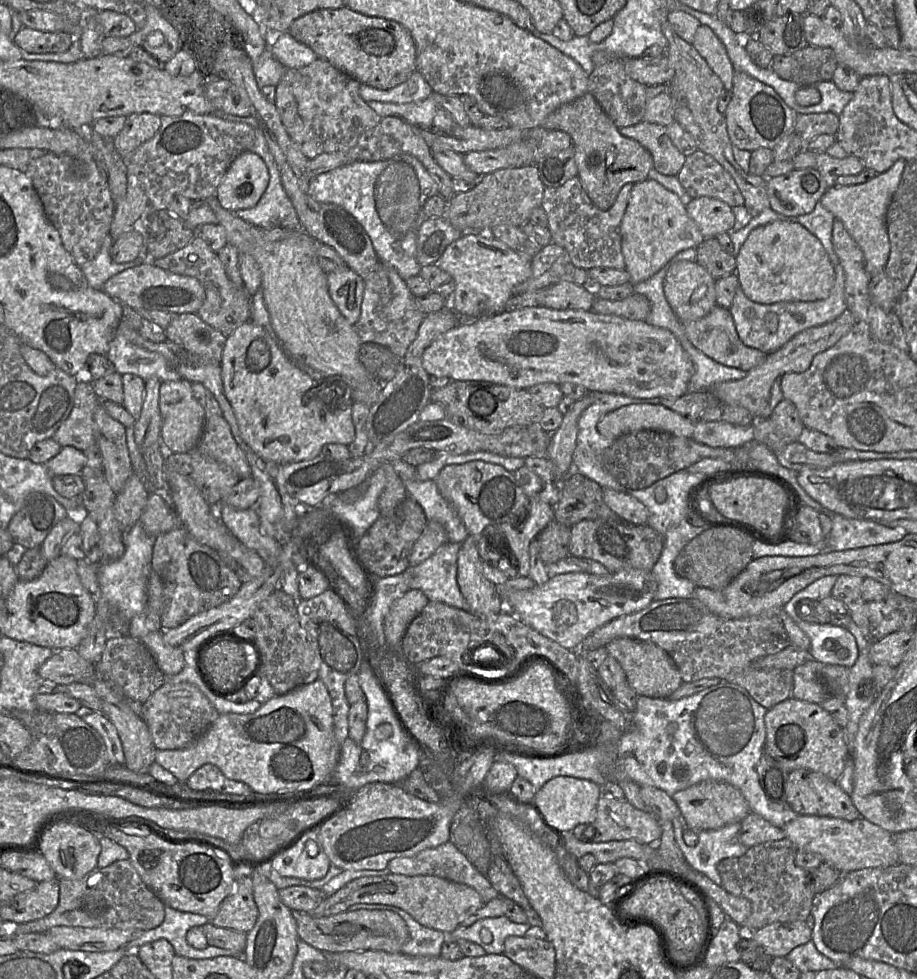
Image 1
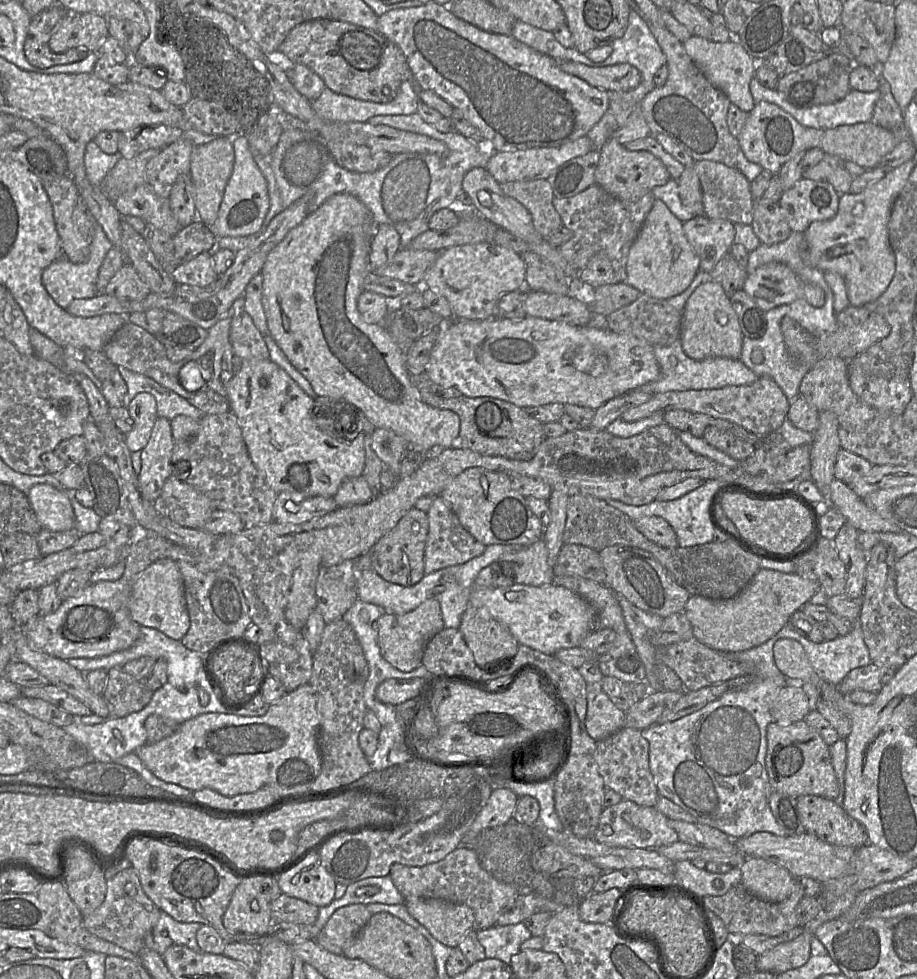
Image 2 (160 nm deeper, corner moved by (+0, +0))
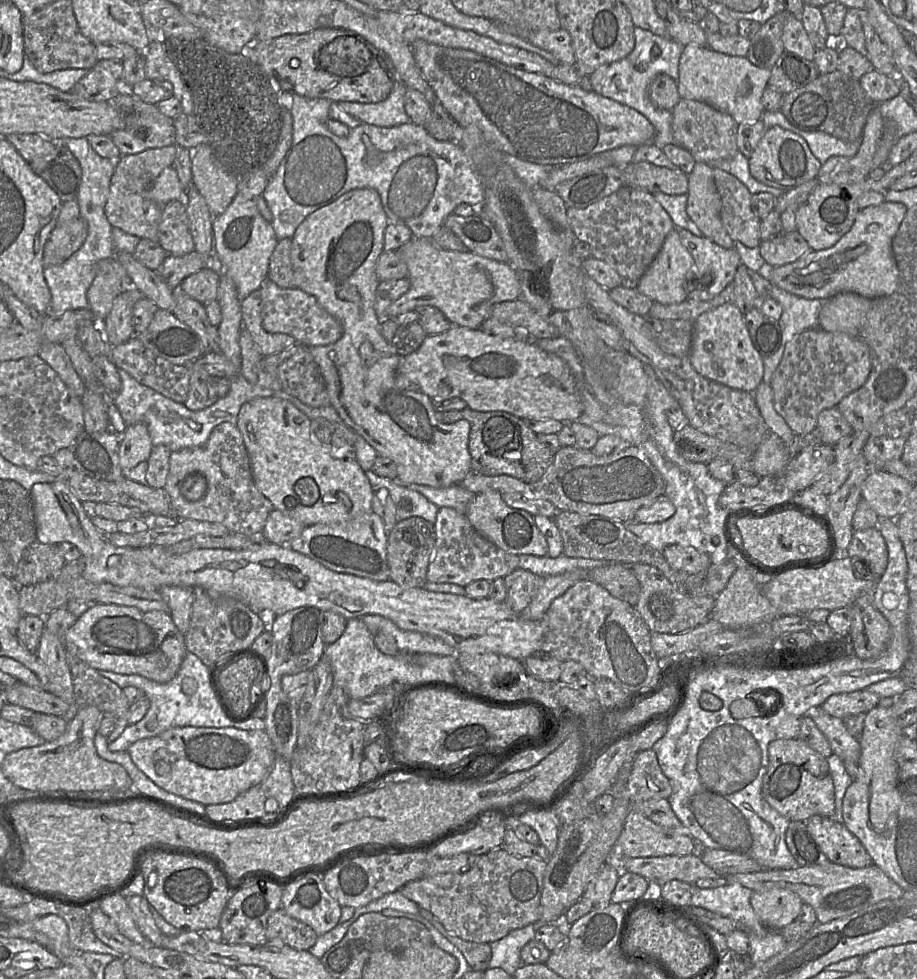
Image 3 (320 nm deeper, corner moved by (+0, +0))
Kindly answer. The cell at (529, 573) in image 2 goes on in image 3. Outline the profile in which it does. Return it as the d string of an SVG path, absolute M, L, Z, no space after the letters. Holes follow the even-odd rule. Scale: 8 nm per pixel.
M516 569L505 580L507 606L516 614L520 614L532 601L545 577L529 570Z

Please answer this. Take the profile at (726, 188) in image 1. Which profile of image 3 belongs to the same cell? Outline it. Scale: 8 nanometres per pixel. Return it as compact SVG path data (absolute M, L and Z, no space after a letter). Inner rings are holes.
M713 168L721 198L721 222L732 241L748 248L760 245L760 220L751 209L749 190L733 175Z

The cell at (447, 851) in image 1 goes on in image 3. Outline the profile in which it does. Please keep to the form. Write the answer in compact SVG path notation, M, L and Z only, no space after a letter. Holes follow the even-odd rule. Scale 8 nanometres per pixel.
M501 847L481 855L466 872L423 876L399 891L431 912L452 935L465 941L492 943L515 929L540 922L547 864L543 859L513 856Z

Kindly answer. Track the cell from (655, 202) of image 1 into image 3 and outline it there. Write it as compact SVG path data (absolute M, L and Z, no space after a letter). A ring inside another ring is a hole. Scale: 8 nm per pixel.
M678 228L666 236L662 248L641 277L637 290L660 304L678 304L687 299L687 284L693 276L695 262L689 251L683 246Z

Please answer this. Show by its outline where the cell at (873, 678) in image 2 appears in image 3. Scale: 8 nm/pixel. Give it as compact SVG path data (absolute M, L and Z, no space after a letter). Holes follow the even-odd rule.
M864 689L832 695L822 705L822 708L827 714L844 720L848 716L867 714L878 706L880 699L878 695Z

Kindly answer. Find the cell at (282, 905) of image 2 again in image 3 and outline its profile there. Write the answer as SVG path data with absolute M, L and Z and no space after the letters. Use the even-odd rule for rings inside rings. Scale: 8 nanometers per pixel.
M278 909L268 918L267 939L279 940L296 950L310 951L317 941L317 934L308 925Z

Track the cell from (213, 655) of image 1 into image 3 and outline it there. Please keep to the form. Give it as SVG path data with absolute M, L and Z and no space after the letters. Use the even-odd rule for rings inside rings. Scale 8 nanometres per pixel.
M243 656L222 670L217 678L219 691L232 714L244 716L252 707L252 691L261 674L261 664Z

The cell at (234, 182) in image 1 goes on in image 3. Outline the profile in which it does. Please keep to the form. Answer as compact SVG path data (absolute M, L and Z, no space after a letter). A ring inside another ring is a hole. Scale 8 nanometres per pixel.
M238 193L222 215L213 217L213 240L222 271L234 281L241 303L267 279L270 258L279 241L272 222L261 215L256 199L247 199Z

